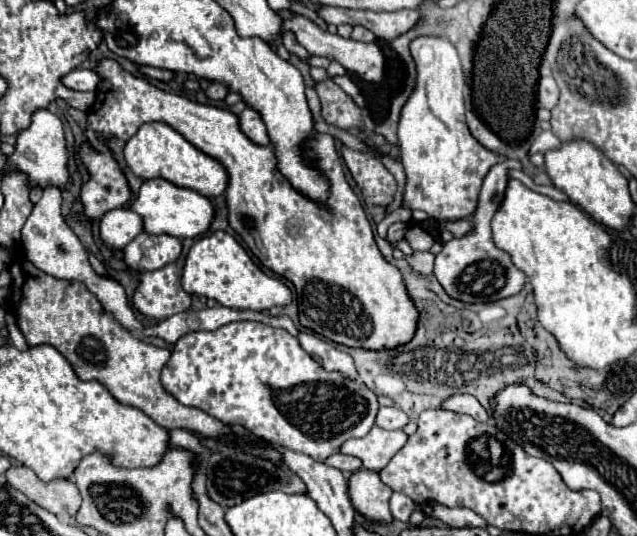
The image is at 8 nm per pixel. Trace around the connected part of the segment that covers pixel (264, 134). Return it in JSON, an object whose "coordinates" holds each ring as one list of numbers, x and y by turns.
{"coordinates":[[246,108,246,110,240,114,240,128,242,128,242,132,244,132,252,142,262,144,262,146,268,146,268,144,270,144,266,124,264,124,262,116,260,116,256,110]]}

